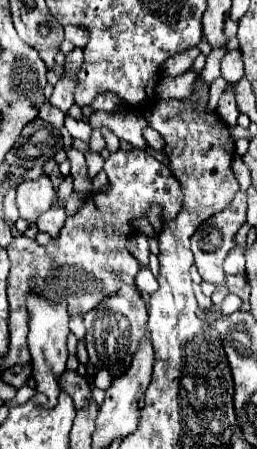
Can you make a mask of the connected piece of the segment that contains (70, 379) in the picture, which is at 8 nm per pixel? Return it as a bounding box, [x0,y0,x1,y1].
[59,371,91,411]

